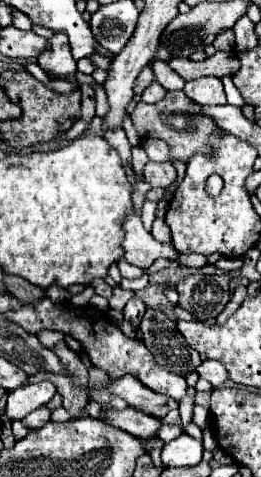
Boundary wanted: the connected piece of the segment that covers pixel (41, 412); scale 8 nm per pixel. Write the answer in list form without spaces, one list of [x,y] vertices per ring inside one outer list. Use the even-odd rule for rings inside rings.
[[[39,407],[39,409],[35,409],[33,413],[29,413],[29,415],[23,419],[23,425],[25,425],[29,431],[35,431],[35,429],[39,429],[41,425],[45,425],[45,423],[49,421],[49,417],[51,417],[49,409],[47,409],[47,407]]]

